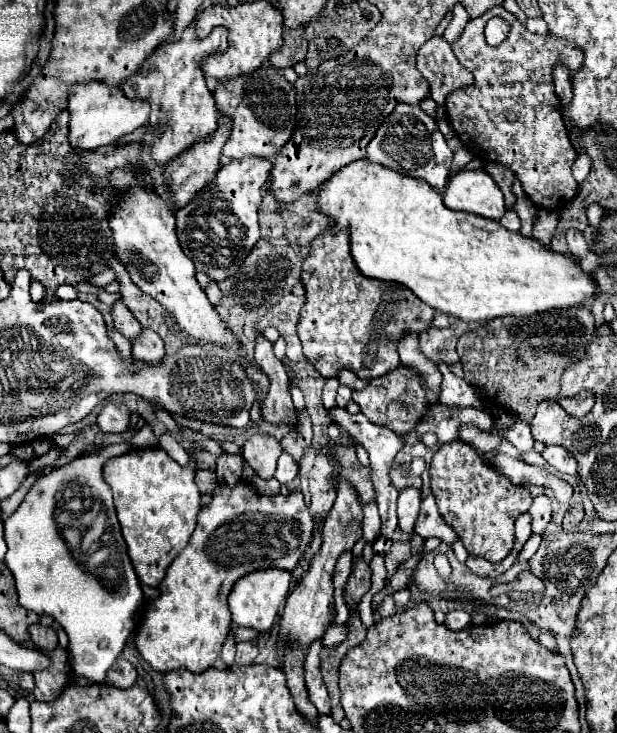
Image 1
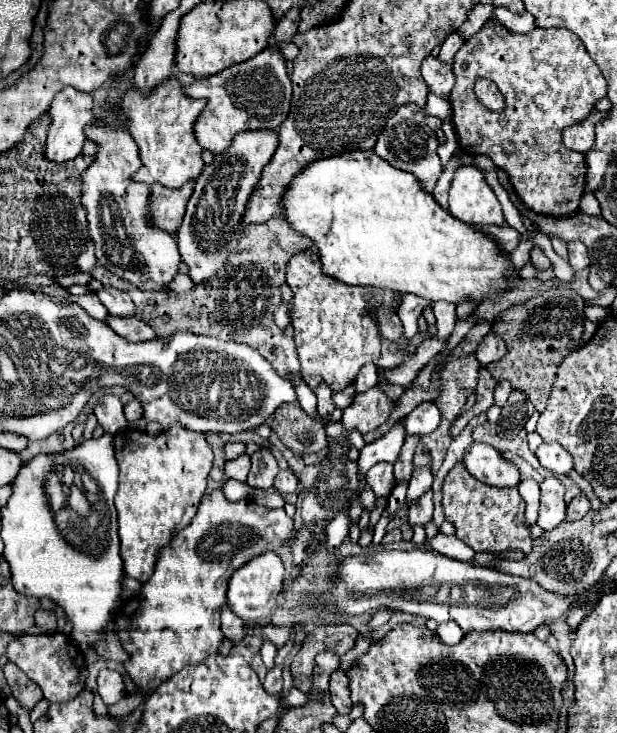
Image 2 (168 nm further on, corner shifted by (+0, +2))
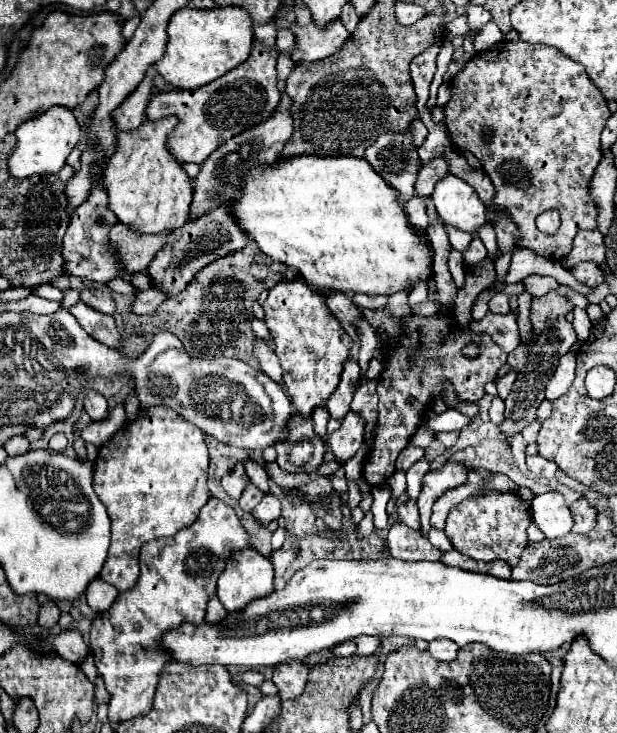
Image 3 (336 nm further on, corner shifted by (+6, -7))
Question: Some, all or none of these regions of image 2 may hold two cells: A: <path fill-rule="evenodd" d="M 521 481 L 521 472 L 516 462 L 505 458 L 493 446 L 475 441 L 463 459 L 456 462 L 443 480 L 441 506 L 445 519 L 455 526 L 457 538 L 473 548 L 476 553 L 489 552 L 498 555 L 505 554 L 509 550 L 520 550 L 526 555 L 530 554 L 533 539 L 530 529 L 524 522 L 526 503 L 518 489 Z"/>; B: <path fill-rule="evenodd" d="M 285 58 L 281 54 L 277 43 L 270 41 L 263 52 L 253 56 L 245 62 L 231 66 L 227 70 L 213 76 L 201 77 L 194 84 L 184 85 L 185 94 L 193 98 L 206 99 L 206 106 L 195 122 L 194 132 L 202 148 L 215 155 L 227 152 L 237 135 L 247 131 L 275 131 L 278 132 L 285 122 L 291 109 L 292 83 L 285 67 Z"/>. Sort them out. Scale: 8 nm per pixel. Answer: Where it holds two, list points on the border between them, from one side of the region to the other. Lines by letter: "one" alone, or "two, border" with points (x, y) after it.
A: two, border (461, 460), (464, 466), (484, 483), (498, 487), (517, 487)
B: one

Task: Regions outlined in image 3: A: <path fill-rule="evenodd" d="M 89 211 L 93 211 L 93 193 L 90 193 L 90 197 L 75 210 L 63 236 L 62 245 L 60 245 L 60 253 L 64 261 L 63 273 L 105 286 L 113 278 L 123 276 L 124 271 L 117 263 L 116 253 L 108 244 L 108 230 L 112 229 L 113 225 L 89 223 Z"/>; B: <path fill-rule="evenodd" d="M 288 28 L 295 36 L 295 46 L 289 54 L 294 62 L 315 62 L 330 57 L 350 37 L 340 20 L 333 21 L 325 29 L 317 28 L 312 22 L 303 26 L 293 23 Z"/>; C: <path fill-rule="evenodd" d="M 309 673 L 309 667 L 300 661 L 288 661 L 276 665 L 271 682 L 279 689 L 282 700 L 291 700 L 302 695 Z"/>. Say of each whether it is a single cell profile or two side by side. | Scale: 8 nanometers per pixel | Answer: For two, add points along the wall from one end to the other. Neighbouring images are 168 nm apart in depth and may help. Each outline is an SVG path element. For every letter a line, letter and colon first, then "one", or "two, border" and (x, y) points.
A: one
B: one
C: one

